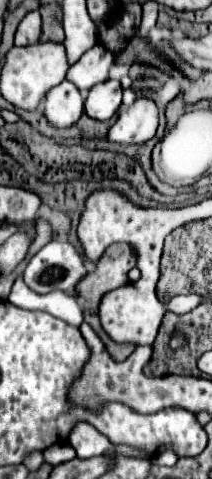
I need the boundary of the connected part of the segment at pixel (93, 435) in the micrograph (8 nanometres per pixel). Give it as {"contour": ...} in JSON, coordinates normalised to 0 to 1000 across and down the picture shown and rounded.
{"contour":[[[368,883],[368,891],[349,891],[330,904],[321,925],[349,933],[358,954],[377,958],[462,954],[491,942],[557,942],[557,933],[519,933],[519,921],[481,904],[443,900],[415,883]]]}

